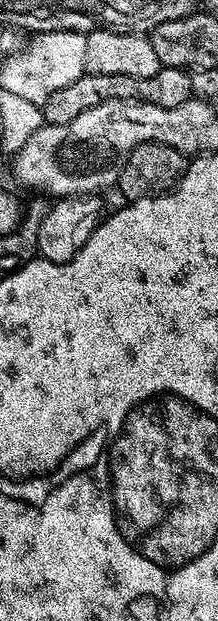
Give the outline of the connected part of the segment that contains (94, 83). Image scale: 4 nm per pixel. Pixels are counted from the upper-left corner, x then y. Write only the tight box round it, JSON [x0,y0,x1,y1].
[41,67,192,124]

